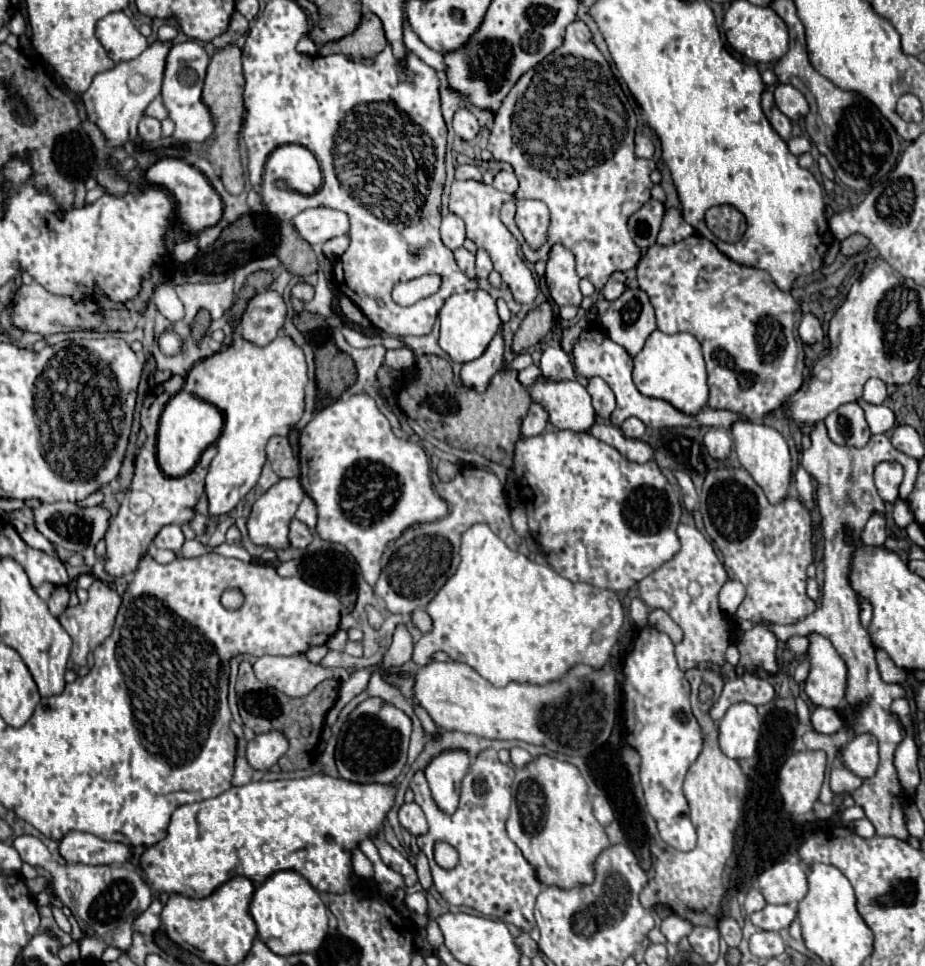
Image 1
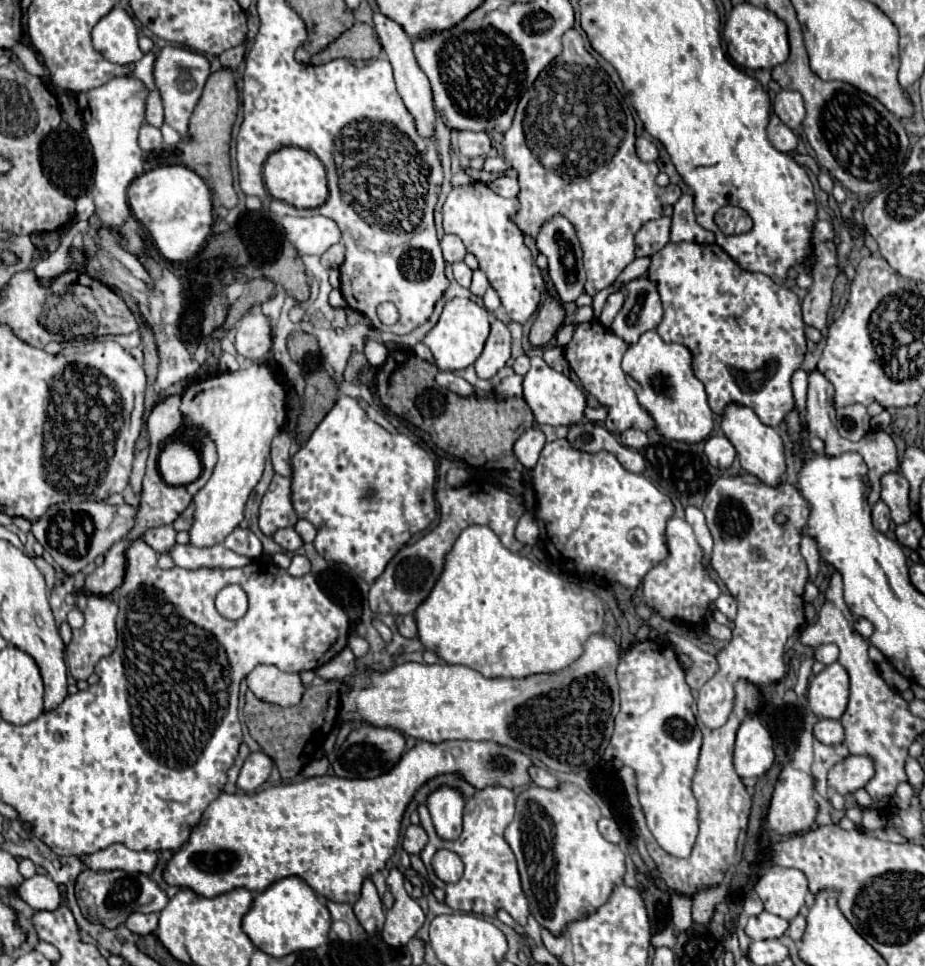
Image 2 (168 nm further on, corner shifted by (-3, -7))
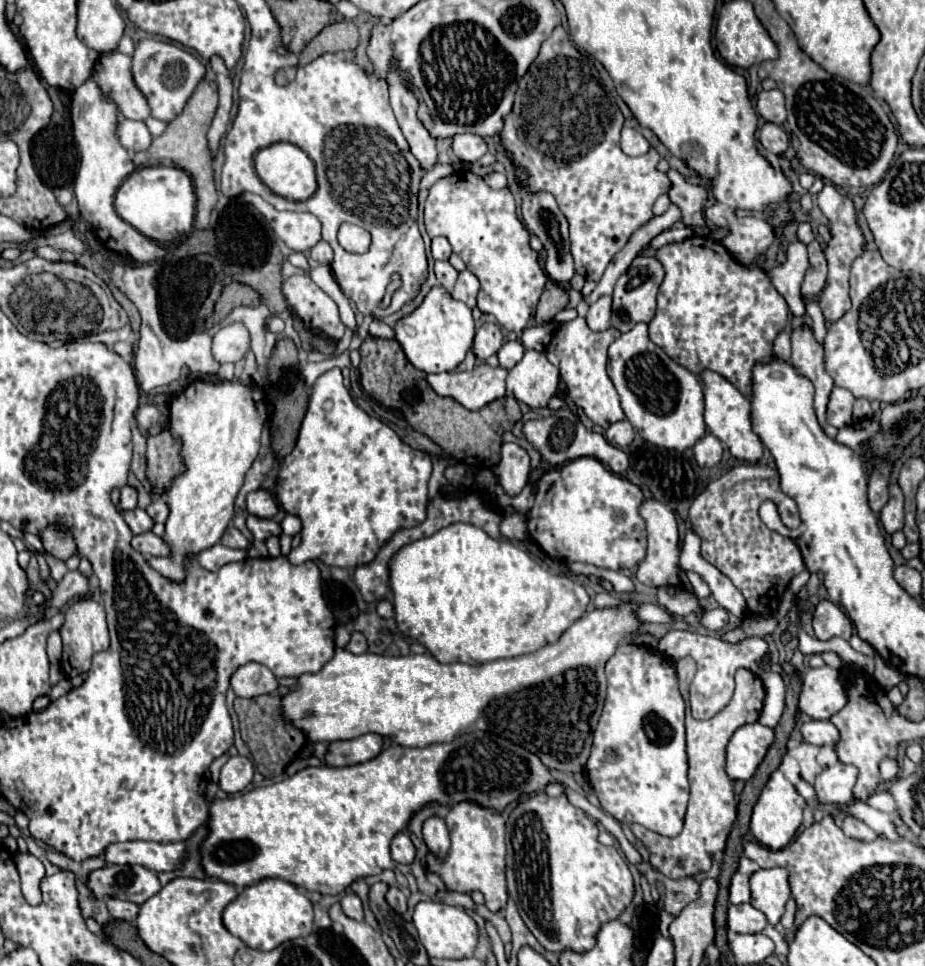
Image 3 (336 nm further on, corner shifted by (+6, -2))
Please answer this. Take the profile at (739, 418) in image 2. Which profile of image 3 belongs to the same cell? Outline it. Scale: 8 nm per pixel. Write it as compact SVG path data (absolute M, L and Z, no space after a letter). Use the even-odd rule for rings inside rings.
M704 370L702 384L704 384L704 398L706 398L704 418L706 418L706 426L710 428L710 432L728 446L728 450L734 458L744 460L744 462L752 462L752 464L760 462L764 456L764 444L756 436L756 432L752 430L750 400L746 396L742 396L728 380L718 376L716 372Z

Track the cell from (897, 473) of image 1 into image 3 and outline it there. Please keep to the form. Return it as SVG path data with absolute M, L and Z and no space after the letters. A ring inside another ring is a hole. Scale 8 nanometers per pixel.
M892 482L888 486L888 490L890 490L890 500L880 510L880 520L886 528L886 532L892 534L896 530L902 530L902 526L904 526L904 494L900 492L900 486L896 482Z

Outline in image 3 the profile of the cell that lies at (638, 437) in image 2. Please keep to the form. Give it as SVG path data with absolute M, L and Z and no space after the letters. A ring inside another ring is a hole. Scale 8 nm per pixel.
M628 420L610 424L610 428L606 430L606 438L608 438L610 444L616 444L620 448L630 446L632 440L634 440L634 428L632 428L632 424Z

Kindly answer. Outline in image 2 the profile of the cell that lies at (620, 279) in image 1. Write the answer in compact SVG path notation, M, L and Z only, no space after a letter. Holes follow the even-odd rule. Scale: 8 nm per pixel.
M619 291L619 293L613 293L613 295L607 299L607 303L605 303L605 307L603 307L601 315L599 315L599 323L601 323L603 327L611 327L611 323L613 323L613 319L615 319L615 315L619 313L621 305L623 305L623 293L621 293L621 291Z

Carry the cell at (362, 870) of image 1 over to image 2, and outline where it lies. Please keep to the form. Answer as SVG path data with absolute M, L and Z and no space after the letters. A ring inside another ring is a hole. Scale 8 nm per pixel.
M367 879L363 883L361 897L359 897L359 901L353 903L353 911L355 911L355 917L359 919L359 923L363 925L363 929L367 933L379 933L383 929L385 913L383 913L381 899L379 899L377 889L371 883L371 879Z

